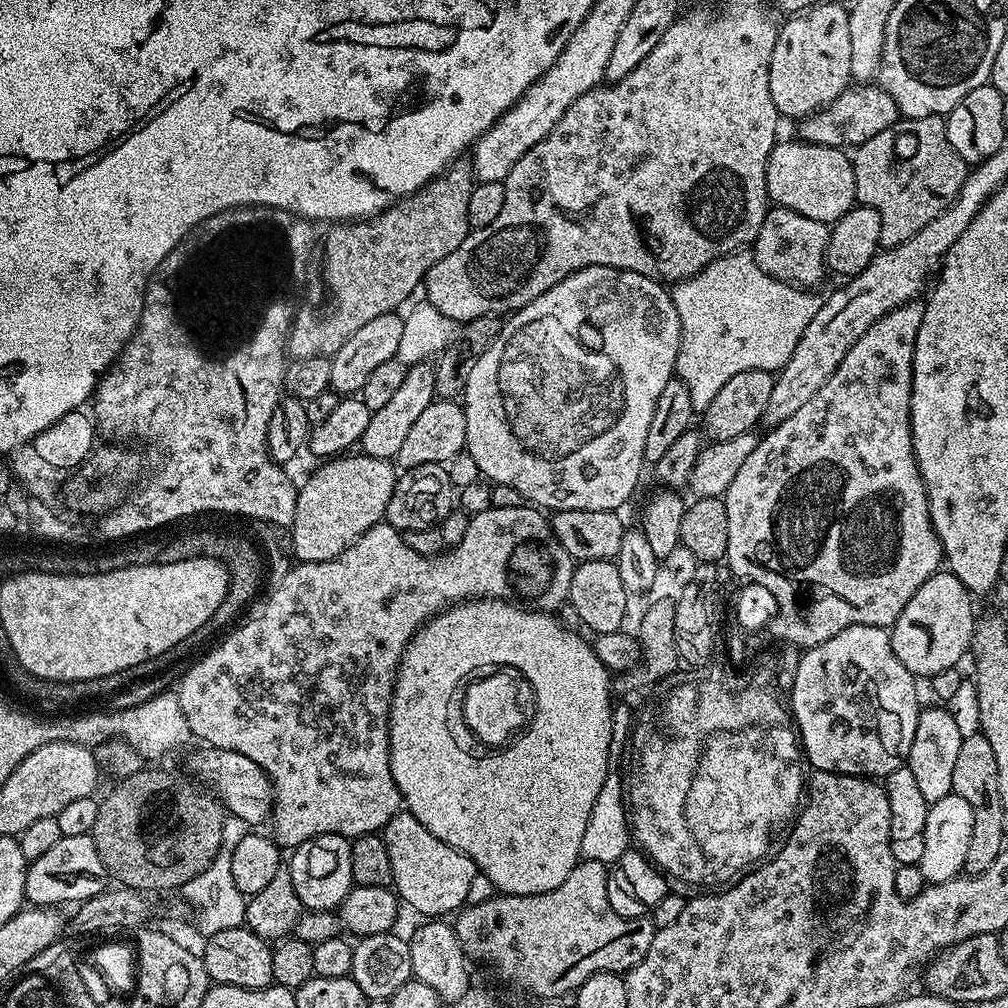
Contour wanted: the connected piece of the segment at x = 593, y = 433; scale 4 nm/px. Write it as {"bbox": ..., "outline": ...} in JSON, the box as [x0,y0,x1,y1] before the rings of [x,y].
{"bbox":[462,266,680,512],"outline":[[[586,266],[570,274],[558,286],[546,290],[525,308],[511,313],[503,321],[496,341],[470,364],[469,380],[462,395],[466,414],[466,450],[478,462],[478,470],[485,481],[502,486],[514,486],[529,505],[541,510],[606,510],[615,512],[636,492],[640,471],[646,468],[644,451],[646,434],[650,434],[650,418],[666,382],[674,378],[676,359],[680,353],[680,319],[672,301],[672,293],[661,281],[651,280],[631,270],[614,266]]]}

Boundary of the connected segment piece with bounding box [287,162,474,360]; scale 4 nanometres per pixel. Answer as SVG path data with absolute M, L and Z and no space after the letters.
M457 162L437 176L436 179L430 181L427 186L420 192L415 192L412 196L407 196L405 200L398 204L393 204L385 212L379 216L365 218L359 222L336 222L331 225L329 232L323 233L322 240L328 244L328 264L318 264L319 275L328 272L327 278L322 280L322 287L328 291L328 296L322 289L316 288L308 296L308 305L301 307L297 313L296 319L292 326L292 335L288 337L287 351L291 353L295 359L305 360L311 356L327 356L332 357L334 353L342 346L342 342L346 342L346 338L350 338L350 334L356 333L361 326L366 326L366 322L370 322L373 318L378 318L378 314L386 314L387 312L395 312L401 306L400 303L411 294L415 288L419 289L423 285L424 277L427 276L429 270L438 262L442 262L442 258L446 258L446 254L450 254L454 250L458 250L458 246L462 246L462 242L468 237L468 211L470 210L470 194L474 187L474 173L467 163Z

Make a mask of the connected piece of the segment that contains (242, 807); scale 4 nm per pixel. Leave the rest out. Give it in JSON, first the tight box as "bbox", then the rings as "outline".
{"bbox":[188,746,272,826],"outline":[[[200,746],[200,749],[189,758],[188,768],[197,776],[193,777],[201,785],[211,789],[215,799],[224,805],[225,813],[229,817],[237,816],[242,823],[252,824],[248,826],[260,826],[256,824],[262,823],[263,820],[265,823],[271,817],[272,783],[262,770],[262,766],[258,766],[258,762],[250,762],[246,754],[238,754],[234,750]]]}

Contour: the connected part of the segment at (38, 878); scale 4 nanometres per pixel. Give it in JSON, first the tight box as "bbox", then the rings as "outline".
{"bbox":[24,835,110,906],"outline":[[[91,835],[63,836],[42,858],[31,861],[26,874],[24,899],[32,906],[61,906],[89,900],[109,887],[110,877]]]}

